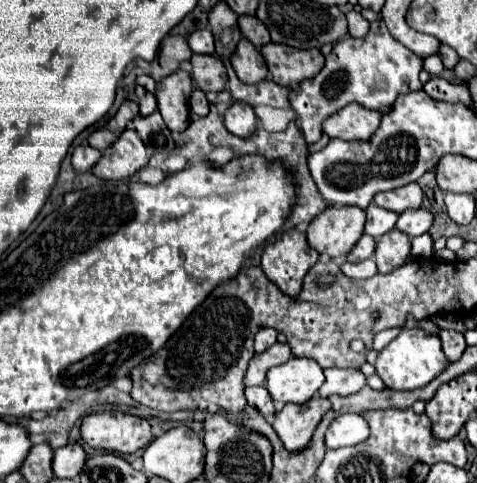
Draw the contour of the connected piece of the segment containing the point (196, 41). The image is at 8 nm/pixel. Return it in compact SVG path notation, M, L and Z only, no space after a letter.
M199 29L199 31L193 31L189 37L189 47L193 53L213 53L215 51L215 45L213 45L213 35L209 29Z

